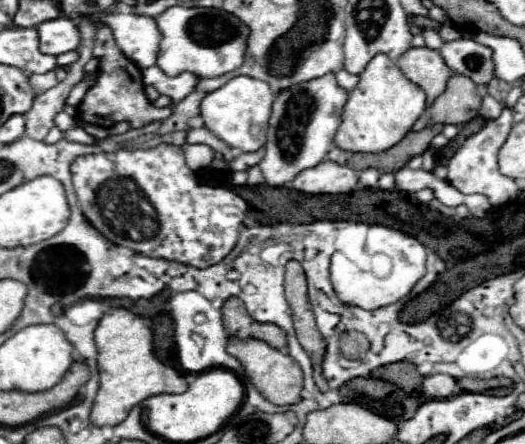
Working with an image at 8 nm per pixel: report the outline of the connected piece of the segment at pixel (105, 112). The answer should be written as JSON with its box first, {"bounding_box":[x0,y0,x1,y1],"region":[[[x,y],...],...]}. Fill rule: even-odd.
{"bounding_box":[78,26,174,128],"region":[[[100,26],[96,32],[96,48],[94,48],[94,58],[98,58],[98,80],[96,84],[86,92],[84,100],[78,106],[78,116],[84,122],[110,128],[118,122],[128,122],[130,128],[142,128],[144,124],[150,122],[162,122],[172,116],[174,106],[166,108],[156,108],[146,92],[144,84],[140,78],[140,68],[116,46],[116,40],[112,36],[110,26]]]}

